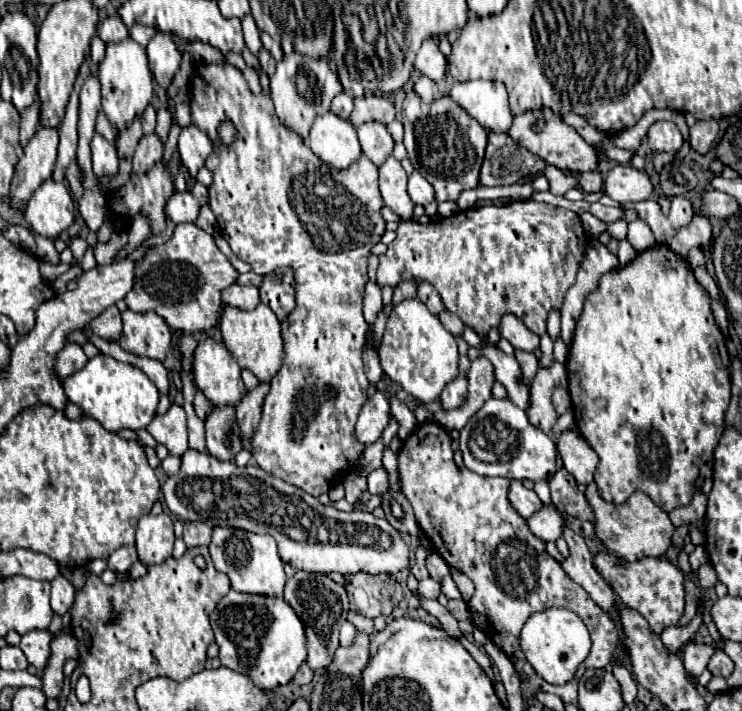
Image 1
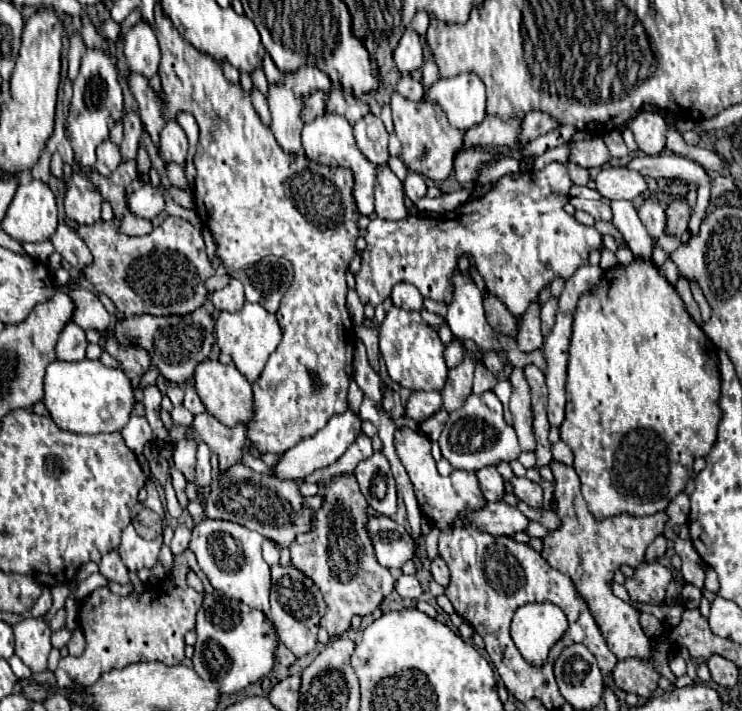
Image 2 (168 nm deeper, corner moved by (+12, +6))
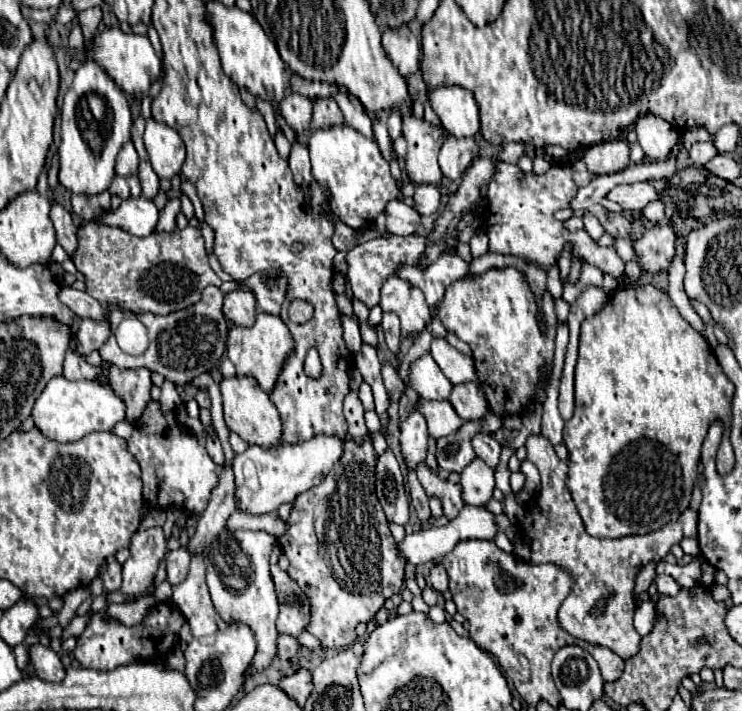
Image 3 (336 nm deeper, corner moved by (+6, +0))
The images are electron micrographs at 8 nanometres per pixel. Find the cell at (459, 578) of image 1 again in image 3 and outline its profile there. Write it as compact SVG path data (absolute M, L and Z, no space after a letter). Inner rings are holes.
M436 563L436 565L432 567L432 573L430 573L430 585L432 585L436 591L444 593L444 591L448 589L448 581L450 581L450 577L448 577L448 573L446 573L446 567L440 565L440 563Z

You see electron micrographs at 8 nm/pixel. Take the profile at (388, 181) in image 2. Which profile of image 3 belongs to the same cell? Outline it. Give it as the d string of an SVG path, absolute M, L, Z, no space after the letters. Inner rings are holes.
M392 199L386 205L388 231L394 235L412 235L420 229L420 213L408 207L400 199Z

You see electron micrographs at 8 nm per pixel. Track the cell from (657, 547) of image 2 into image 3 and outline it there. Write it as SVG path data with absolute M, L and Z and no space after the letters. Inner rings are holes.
M650 561L650 565L642 567L642 571L638 573L638 579L636 579L634 595L638 595L638 593L644 593L644 591L648 589L648 585L654 581L654 577L656 577L656 565L658 565L658 561Z

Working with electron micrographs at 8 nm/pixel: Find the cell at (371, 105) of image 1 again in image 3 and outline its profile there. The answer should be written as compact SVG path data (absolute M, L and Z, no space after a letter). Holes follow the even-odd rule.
M332 97L314 99L314 115L310 129L324 129L332 125L344 125L344 113Z

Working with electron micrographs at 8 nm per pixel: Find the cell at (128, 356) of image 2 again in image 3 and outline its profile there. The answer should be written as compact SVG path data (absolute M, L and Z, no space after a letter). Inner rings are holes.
M116 365L110 367L108 381L114 387L114 391L126 401L126 421L134 423L144 407L150 401L150 381L152 371L142 367L142 369L118 369Z

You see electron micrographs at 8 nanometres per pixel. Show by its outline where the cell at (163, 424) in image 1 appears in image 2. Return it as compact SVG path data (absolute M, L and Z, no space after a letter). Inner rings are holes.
M184 405L174 407L174 411L172 411L170 415L172 415L172 419L174 419L178 425L188 425L188 423L192 423L192 413L190 413Z

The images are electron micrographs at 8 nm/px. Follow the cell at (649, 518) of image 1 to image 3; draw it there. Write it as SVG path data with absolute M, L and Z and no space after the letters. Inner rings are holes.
M530 435L526 441L528 461L532 461L542 477L542 489L536 499L526 505L524 533L528 537L532 557L530 563L554 563L560 569L568 571L574 587L570 595L564 599L558 621L562 629L570 635L584 639L594 645L602 645L612 649L618 657L630 659L640 649L640 633L632 625L636 601L634 601L634 581L640 569L650 561L660 561L666 557L672 545L680 543L682 537L696 537L698 513L686 509L678 521L664 525L662 529L648 535L628 535L620 539L596 539L586 533L582 517L570 497L570 489L566 485L568 465L558 459L552 443L542 435Z

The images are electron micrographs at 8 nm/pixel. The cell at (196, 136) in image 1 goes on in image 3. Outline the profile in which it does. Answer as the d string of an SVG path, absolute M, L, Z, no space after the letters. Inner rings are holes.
M150 119L146 123L144 143L150 155L150 163L154 171L158 173L158 177L170 179L176 173L180 173L186 159L186 149L184 149L182 139L172 127Z

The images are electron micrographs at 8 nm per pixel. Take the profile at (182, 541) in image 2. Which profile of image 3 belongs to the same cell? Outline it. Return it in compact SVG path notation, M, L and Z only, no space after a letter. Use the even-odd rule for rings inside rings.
M186 547L174 549L166 553L166 569L168 569L168 581L170 585L178 585L186 579L188 575L188 565L190 565L190 551Z

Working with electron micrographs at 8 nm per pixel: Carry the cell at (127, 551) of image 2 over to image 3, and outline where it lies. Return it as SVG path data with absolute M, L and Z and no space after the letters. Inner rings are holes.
M162 527L140 529L132 535L130 557L122 565L122 593L138 599L152 585L160 559L166 553L166 537Z

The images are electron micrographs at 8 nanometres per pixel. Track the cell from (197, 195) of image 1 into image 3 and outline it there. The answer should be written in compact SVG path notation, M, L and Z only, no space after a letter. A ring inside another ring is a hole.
M130 197L122 201L118 211L106 211L100 217L100 223L112 225L112 227L122 227L132 235L146 237L154 231L158 223L158 207L154 205L152 199L146 197Z

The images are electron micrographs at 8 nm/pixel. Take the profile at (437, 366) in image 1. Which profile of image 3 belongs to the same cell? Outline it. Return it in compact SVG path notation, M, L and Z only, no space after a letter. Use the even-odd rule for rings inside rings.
M430 353L420 355L410 367L410 387L426 401L444 401L452 391L450 379L442 373Z

